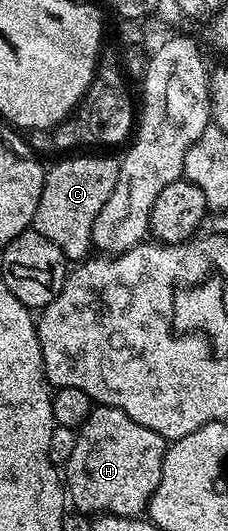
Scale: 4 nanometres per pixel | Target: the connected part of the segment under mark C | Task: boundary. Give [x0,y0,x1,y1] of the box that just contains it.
[32,153,119,261]

